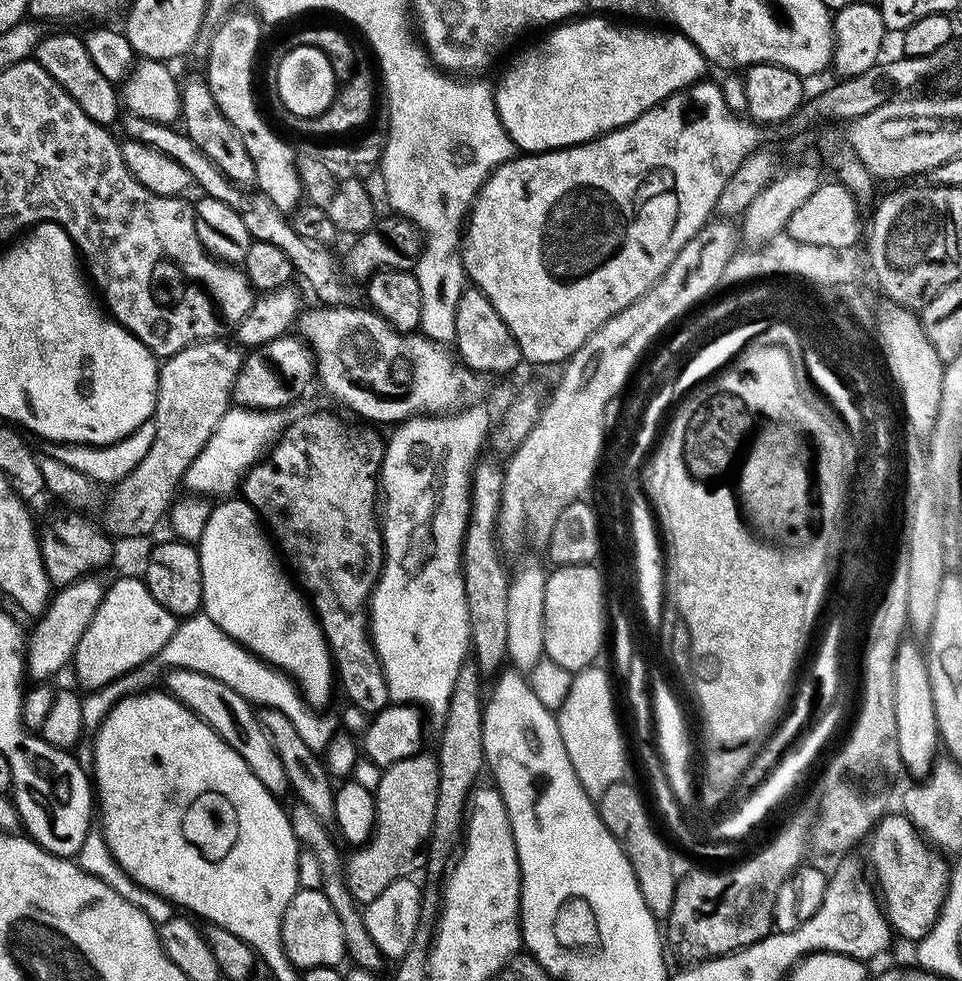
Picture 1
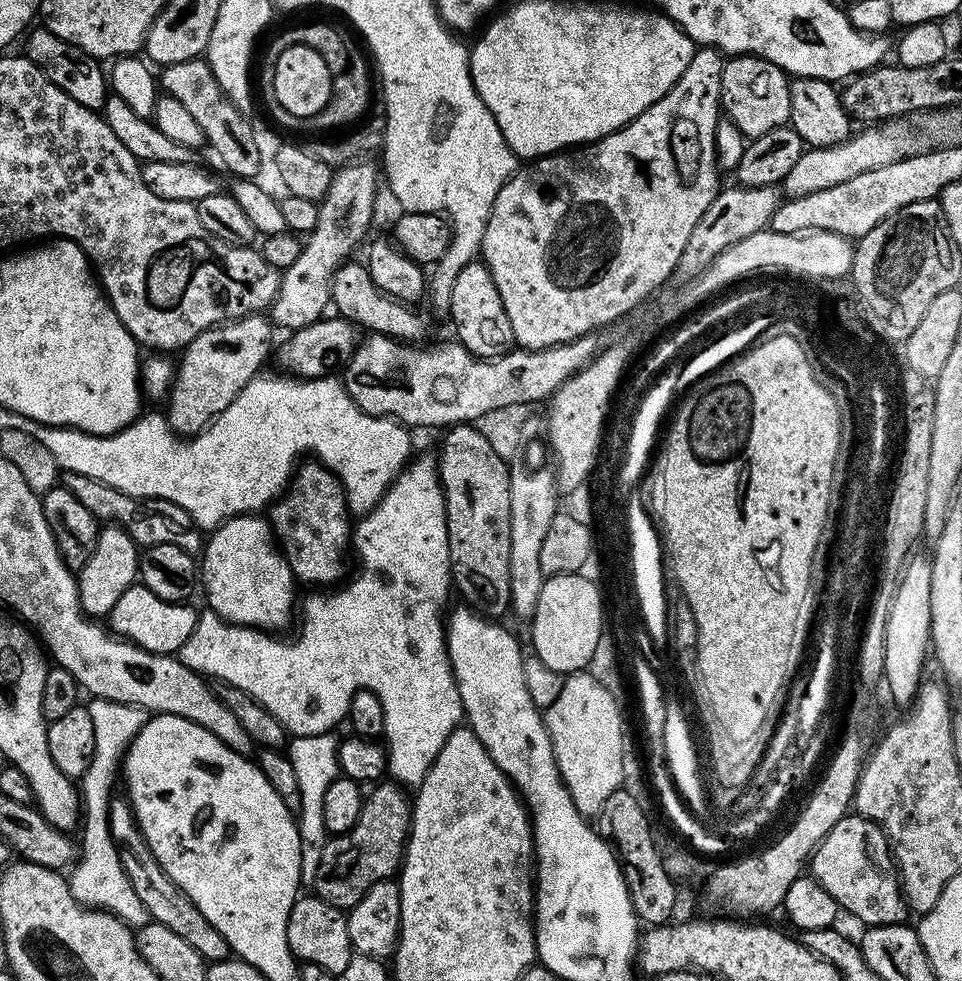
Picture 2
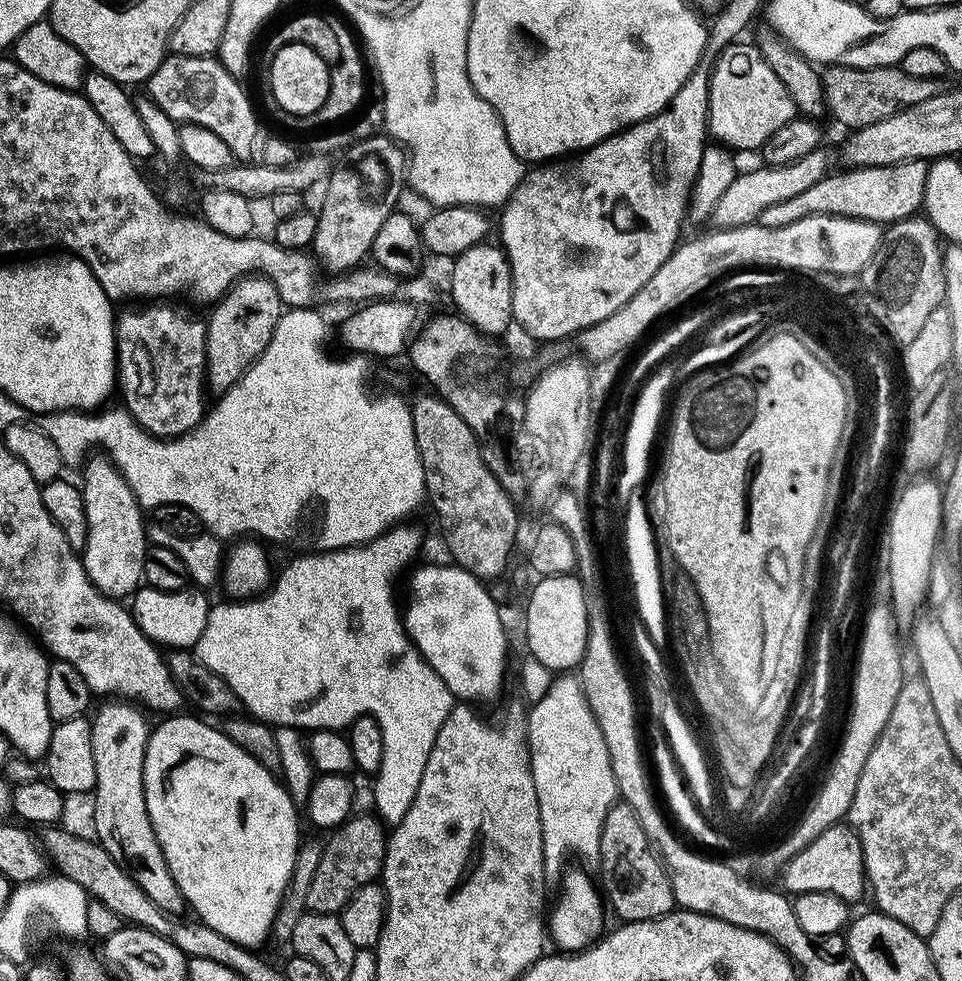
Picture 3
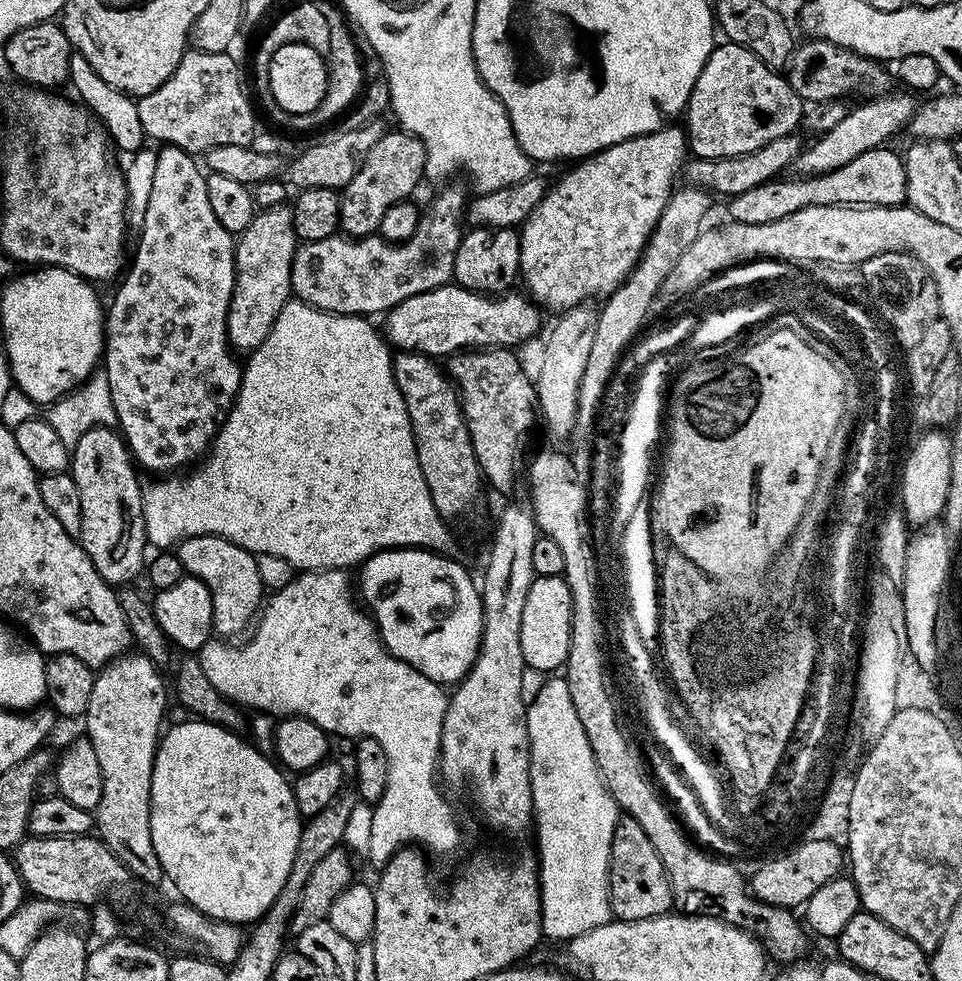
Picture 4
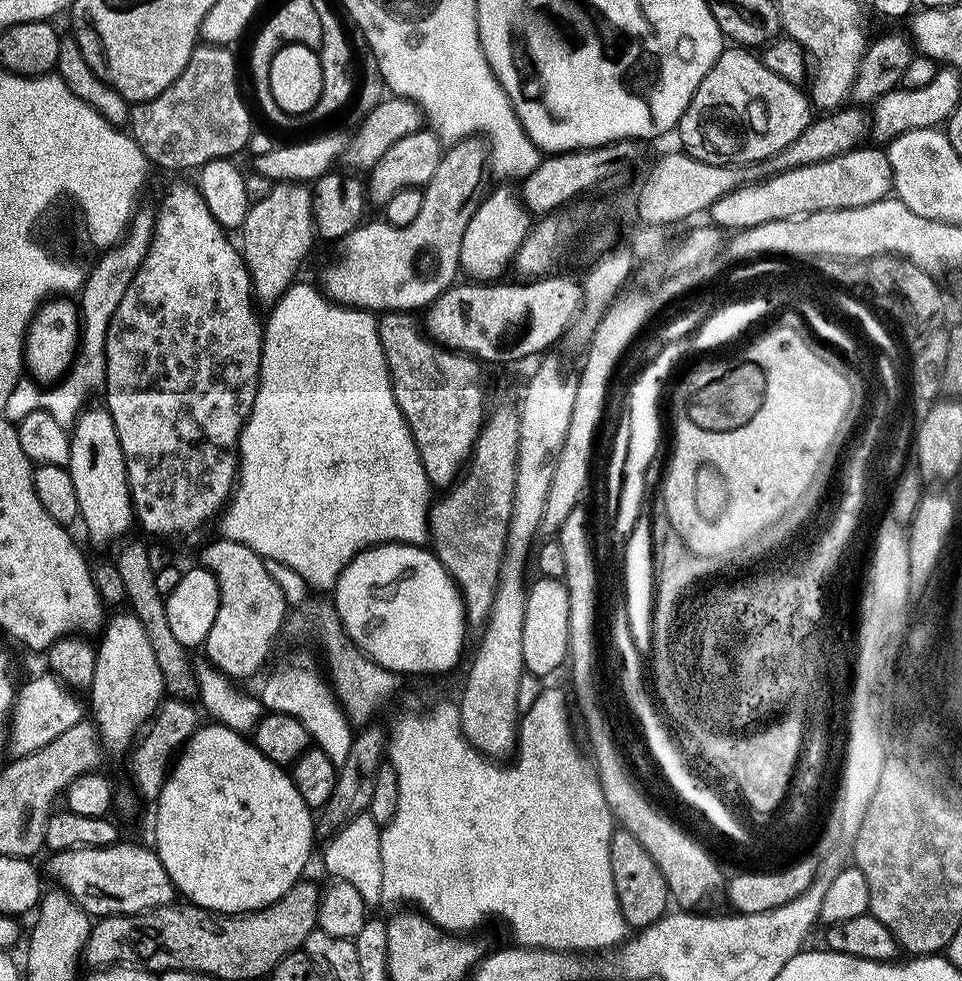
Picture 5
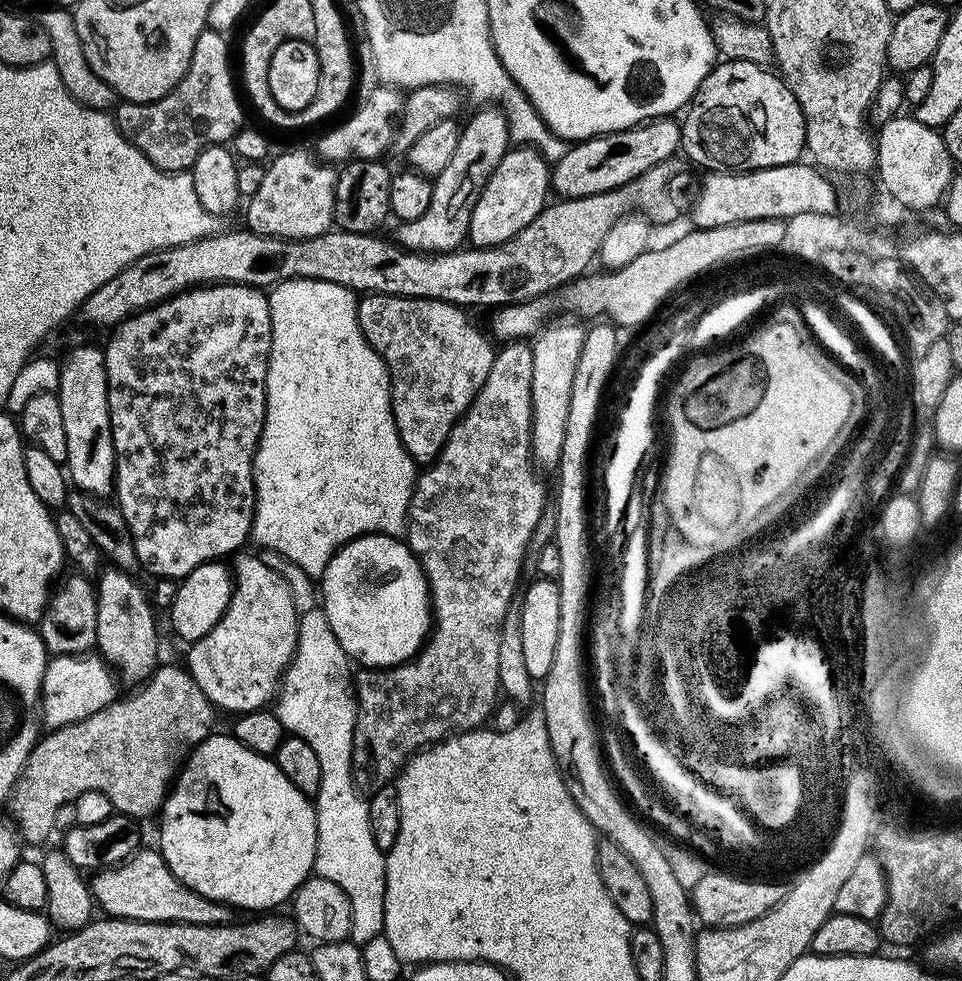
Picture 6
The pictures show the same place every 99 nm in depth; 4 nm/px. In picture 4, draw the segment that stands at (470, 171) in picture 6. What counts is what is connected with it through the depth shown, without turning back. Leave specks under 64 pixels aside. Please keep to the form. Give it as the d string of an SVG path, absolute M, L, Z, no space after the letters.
M451 184L444 186L449 188L442 189L440 196L433 198L429 208L423 209L416 233L402 244L389 244L379 234L359 238L337 234L330 238L322 238L318 242L301 243L292 259L293 297L304 304L309 304L312 308L334 312L338 316L372 318L375 312L381 312L381 314L391 312L398 306L398 302L406 302L406 298L414 298L414 294L429 292L449 283L453 279L454 258L458 254L466 207L463 186Z

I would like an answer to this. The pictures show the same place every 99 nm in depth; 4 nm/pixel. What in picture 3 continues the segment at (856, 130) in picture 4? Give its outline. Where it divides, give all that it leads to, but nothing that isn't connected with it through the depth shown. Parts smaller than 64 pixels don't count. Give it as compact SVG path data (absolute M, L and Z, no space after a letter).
M819 148L806 154L806 157L796 160L794 163L759 166L746 173L737 173L737 176L730 184L729 189L722 194L721 201L718 202L710 217L714 222L715 229L741 228L743 225L755 223L762 212L768 206L775 203L786 202L789 198L794 198L797 194L802 194L811 186L820 181L829 173L828 156L825 149Z

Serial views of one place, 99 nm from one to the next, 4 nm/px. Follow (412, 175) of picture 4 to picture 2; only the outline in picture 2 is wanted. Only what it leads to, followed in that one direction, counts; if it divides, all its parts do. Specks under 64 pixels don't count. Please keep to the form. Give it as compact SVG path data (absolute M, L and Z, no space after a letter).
M353 162L337 167L332 173L332 181L324 198L319 201L318 226L307 233L306 243L298 254L294 266L283 269L280 289L276 291L270 309L270 320L277 329L295 330L315 324L325 315L332 294L332 275L348 256L356 243L372 225L374 198L378 187L378 168L368 162Z

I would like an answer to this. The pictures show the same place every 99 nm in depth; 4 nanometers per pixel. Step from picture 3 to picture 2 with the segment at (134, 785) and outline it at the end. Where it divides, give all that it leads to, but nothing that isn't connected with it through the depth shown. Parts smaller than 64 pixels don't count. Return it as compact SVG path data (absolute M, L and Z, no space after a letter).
M116 798L111 801L109 826L114 842L119 845L121 864L129 876L130 885L134 886L135 893L146 906L151 919L157 924L174 930L174 934L178 934L178 938L186 938L186 942L190 942L190 946L194 946L205 961L215 962L229 959L230 949L226 938L222 934L218 934L218 930L214 930L214 926L210 926L210 922L204 917L202 910L198 910L198 906L194 906L194 902L190 902L188 895L164 873L158 858L154 858L150 846L144 841L144 836L136 825L136 815L132 813L132 805L128 803L127 799L120 798L118 800Z

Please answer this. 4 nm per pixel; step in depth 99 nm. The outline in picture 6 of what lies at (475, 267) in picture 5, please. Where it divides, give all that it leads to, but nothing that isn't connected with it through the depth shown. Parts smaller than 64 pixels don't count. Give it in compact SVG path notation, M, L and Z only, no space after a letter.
M509 147L507 154L498 162L494 174L486 182L482 194L472 211L468 240L473 248L493 248L522 231L549 203L550 164L533 148Z

